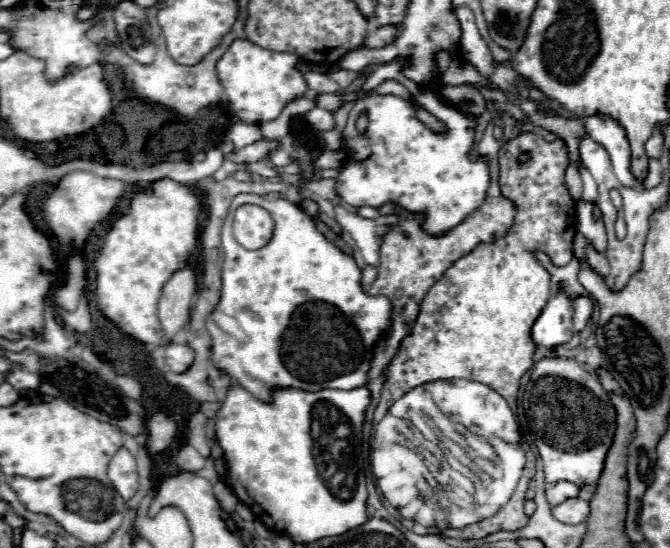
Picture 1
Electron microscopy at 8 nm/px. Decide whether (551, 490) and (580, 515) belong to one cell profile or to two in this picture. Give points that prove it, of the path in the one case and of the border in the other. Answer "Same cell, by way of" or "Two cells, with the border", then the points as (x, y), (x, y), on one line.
Two cells, with the border (552, 507), (555, 507), (556, 505), (563, 503), (564, 501), (566, 501), (566, 499), (576, 498), (578, 496)

